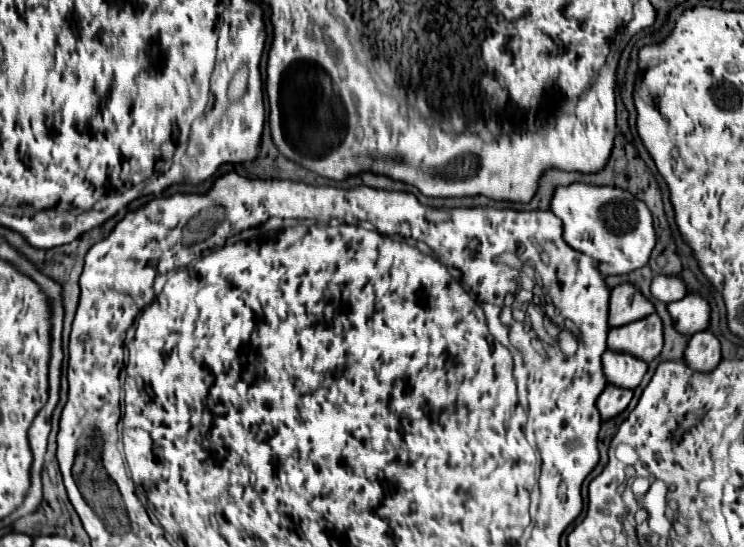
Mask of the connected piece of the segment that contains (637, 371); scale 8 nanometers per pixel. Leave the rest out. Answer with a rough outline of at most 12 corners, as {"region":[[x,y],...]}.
{"region":[[607,349],[603,373],[609,385],[635,389],[647,363]]}

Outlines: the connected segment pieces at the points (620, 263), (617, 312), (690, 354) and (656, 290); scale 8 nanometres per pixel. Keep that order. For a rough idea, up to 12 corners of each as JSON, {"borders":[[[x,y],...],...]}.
{"borders":[[[557,187],[565,243],[601,275],[647,265],[647,205],[629,191]],[[629,283],[611,289],[609,327],[623,327],[653,313]],[[709,331],[689,339],[683,357],[693,371],[711,373],[721,347]],[[655,275],[651,295],[673,303],[685,295],[679,277]]]}

